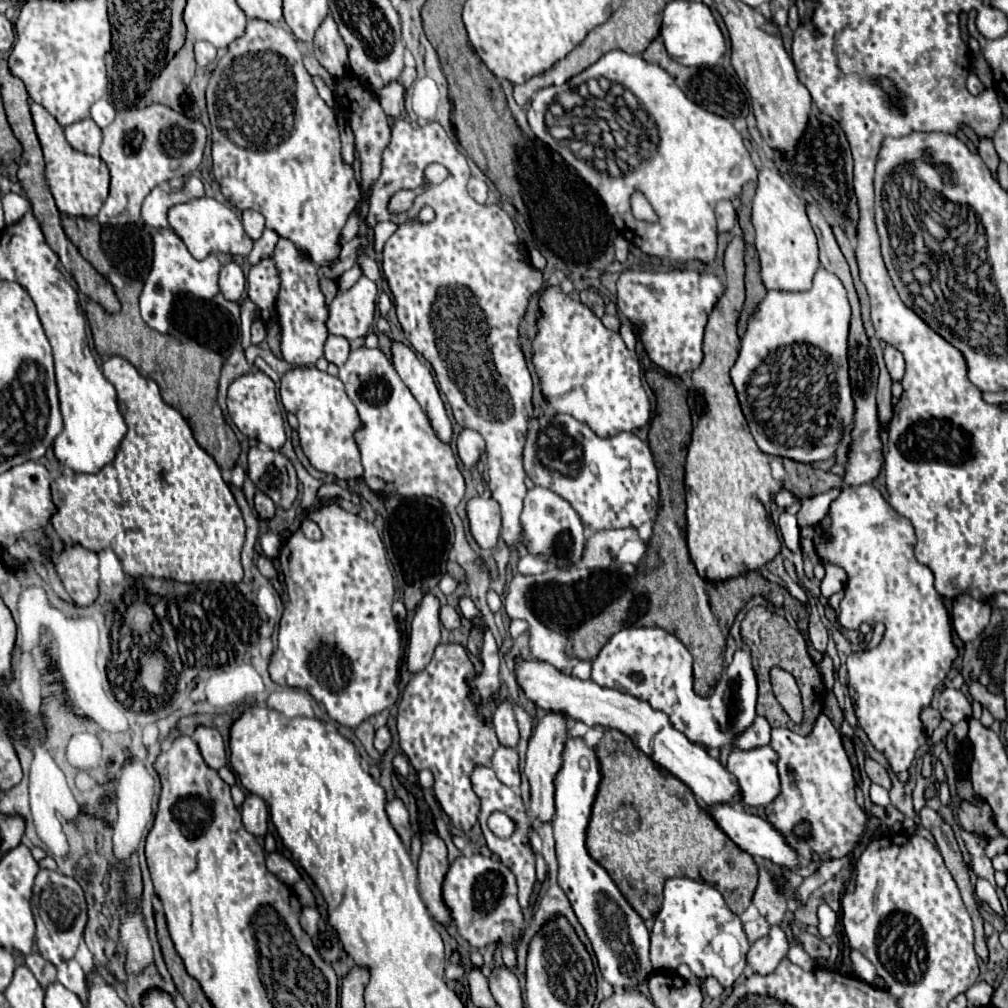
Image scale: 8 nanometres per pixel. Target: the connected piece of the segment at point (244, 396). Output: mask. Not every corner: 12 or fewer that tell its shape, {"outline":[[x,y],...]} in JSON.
{"outline":[[242,374],[228,414],[242,434],[280,450],[282,406],[272,378]]}

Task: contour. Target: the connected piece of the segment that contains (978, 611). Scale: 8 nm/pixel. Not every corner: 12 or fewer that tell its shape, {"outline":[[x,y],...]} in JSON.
{"outline":[[964,594],[954,600],[952,628],[976,640],[990,622],[990,604]]}

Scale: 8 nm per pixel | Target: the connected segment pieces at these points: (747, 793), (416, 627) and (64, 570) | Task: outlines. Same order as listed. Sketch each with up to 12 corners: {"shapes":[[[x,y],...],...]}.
{"shapes":[[[770,746],[732,750],[728,770],[742,804],[768,806],[780,794]],[[426,594],[410,624],[406,666],[424,670],[440,642],[440,604]],[[72,546],[54,560],[78,606],[98,598],[98,554]]]}

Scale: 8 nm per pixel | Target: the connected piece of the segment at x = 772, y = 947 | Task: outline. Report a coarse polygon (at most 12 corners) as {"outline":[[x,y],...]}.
{"outline":[[780,926],[750,946],[746,962],[766,976],[788,954]]}

